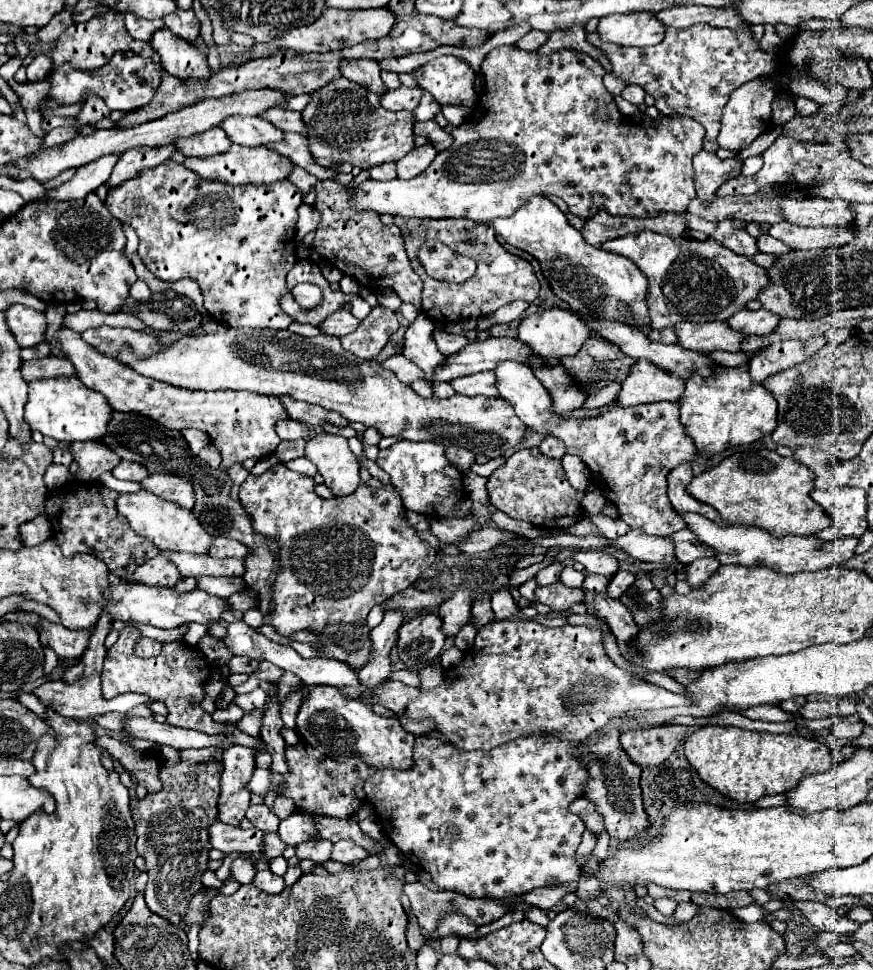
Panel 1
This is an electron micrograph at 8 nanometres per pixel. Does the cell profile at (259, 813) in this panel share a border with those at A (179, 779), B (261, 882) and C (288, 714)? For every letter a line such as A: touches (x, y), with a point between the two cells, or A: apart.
A: apart
B: apart
C: apart

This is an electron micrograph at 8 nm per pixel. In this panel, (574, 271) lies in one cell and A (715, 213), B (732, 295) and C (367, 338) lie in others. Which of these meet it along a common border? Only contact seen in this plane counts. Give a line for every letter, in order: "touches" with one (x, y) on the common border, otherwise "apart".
A: apart
B: touches (638, 269)
C: apart

